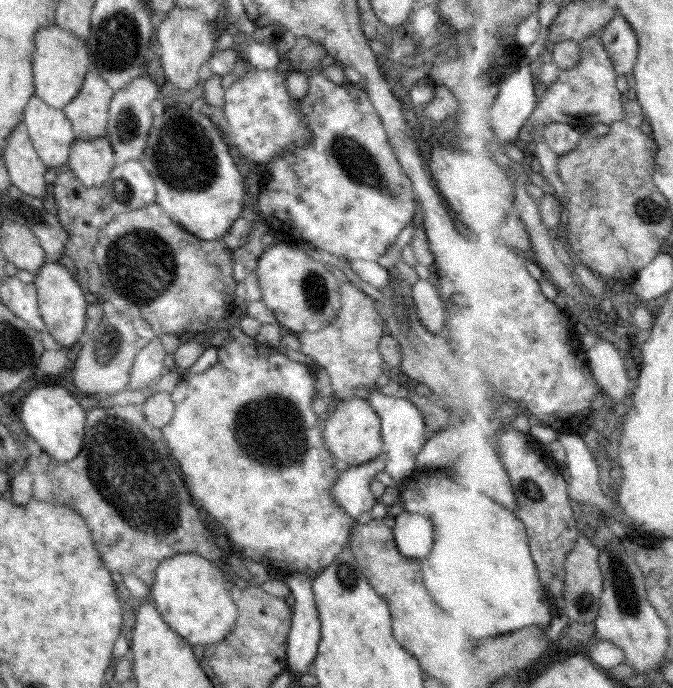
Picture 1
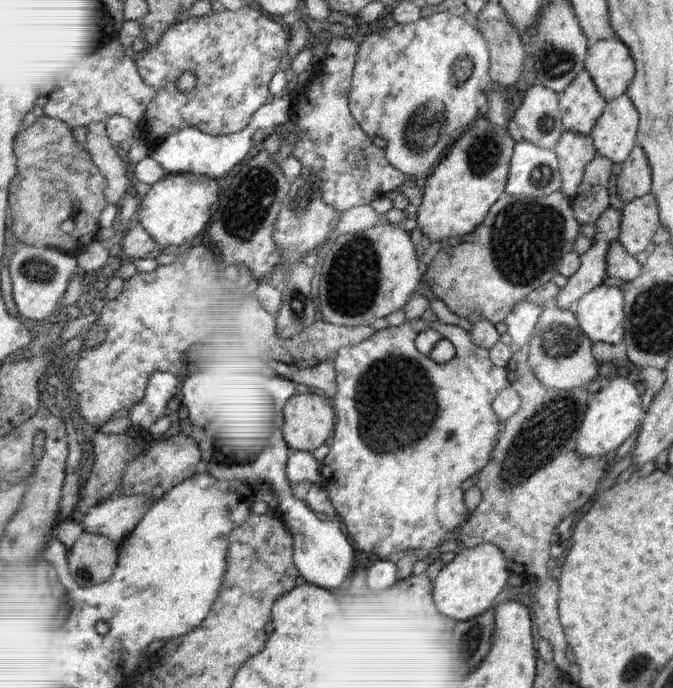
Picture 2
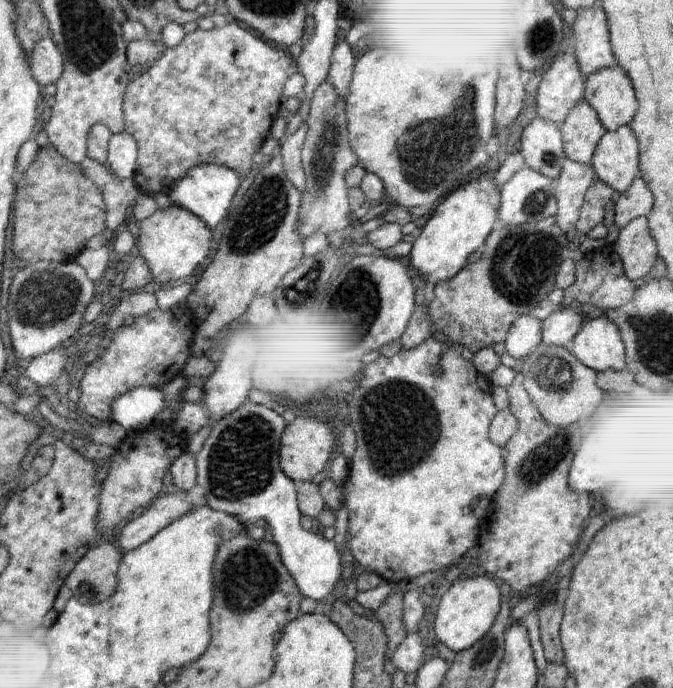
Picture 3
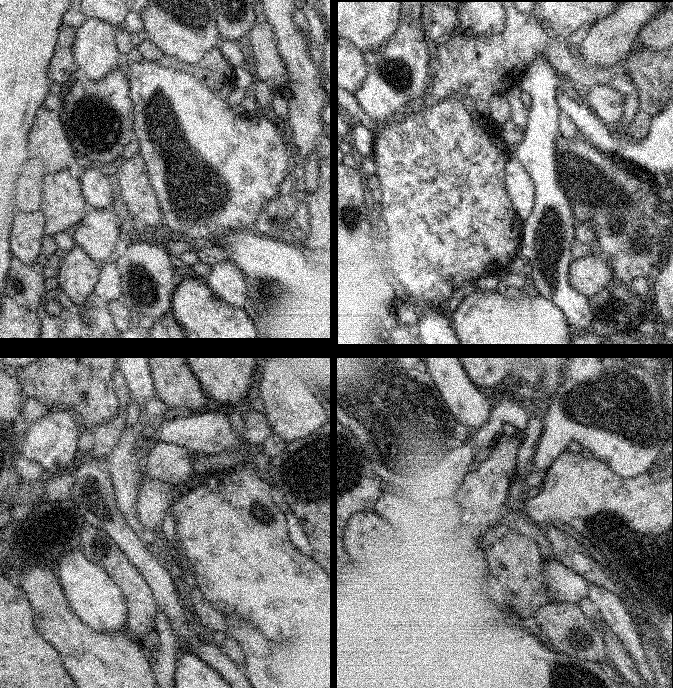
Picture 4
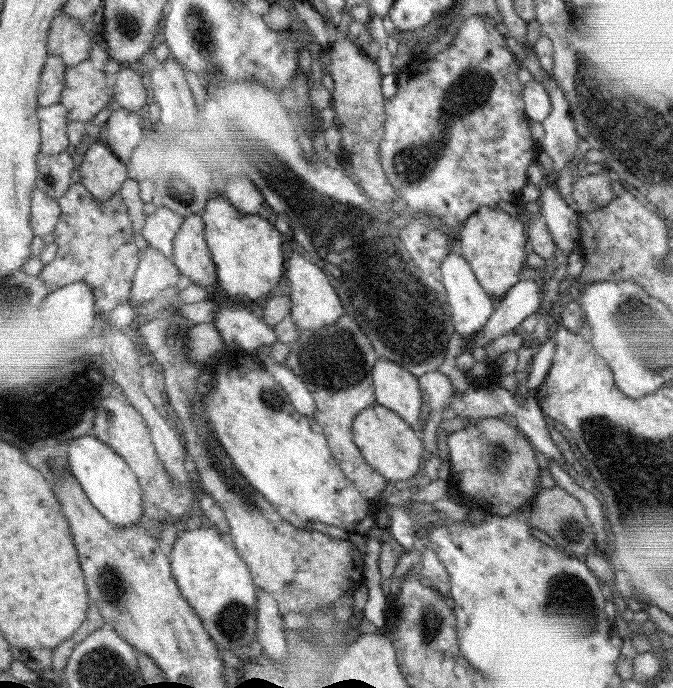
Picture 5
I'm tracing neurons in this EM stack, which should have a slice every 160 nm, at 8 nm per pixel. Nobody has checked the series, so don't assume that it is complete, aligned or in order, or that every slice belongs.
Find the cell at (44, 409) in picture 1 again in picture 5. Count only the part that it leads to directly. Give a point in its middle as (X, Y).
(112, 486)

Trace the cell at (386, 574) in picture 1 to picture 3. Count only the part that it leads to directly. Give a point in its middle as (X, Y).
(254, 597)

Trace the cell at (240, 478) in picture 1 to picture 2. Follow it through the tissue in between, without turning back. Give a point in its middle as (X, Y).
(407, 433)

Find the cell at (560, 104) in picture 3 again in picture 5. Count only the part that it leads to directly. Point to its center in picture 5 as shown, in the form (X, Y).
(130, 94)

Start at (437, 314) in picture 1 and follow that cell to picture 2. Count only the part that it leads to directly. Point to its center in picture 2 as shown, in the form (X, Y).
(257, 330)

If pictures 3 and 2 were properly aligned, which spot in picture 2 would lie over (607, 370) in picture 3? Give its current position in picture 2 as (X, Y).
(605, 350)

